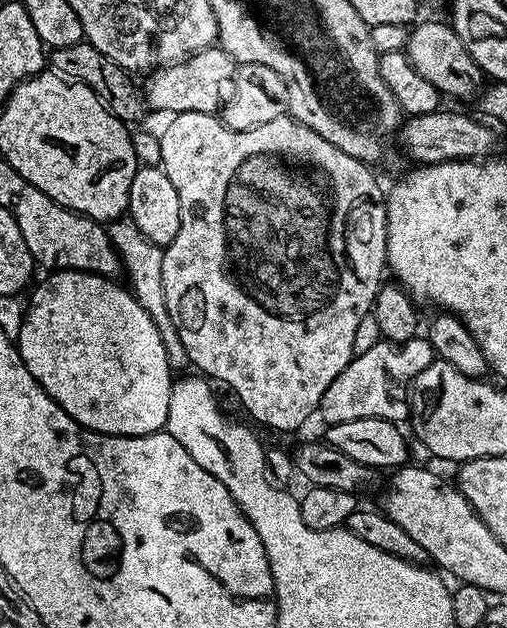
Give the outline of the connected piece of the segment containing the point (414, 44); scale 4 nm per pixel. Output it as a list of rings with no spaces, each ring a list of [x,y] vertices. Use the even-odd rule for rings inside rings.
[[[445,20],[421,21],[410,29],[410,38],[406,40],[404,50],[412,67],[416,67],[416,71],[420,71],[420,75],[424,75],[424,79],[428,79],[428,83],[432,83],[439,94],[477,98],[484,88],[484,74],[476,67],[476,59],[468,55],[468,47],[460,43],[460,35],[456,35],[453,25]]]

